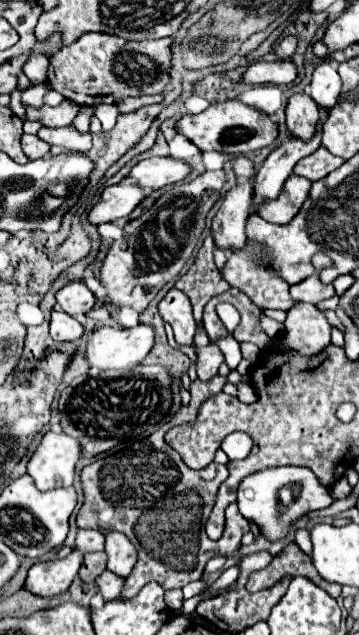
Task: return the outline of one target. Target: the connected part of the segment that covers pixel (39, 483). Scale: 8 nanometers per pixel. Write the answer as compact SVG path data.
M46 433L36 453L28 463L28 475L40 491L70 487L74 481L76 463L80 459L80 445L66 433Z

